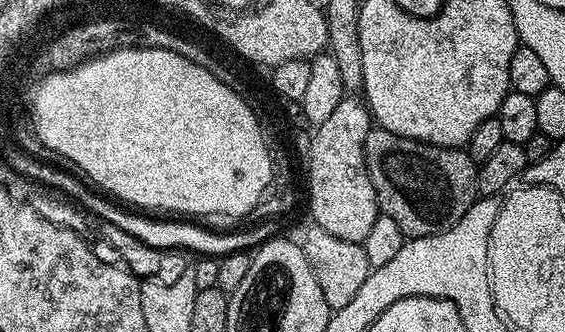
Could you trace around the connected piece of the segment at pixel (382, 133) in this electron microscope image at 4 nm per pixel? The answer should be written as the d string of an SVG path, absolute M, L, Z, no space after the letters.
M374 127L364 143L364 155L378 208L396 222L403 238L442 233L479 200L478 165L465 148L445 149Z

